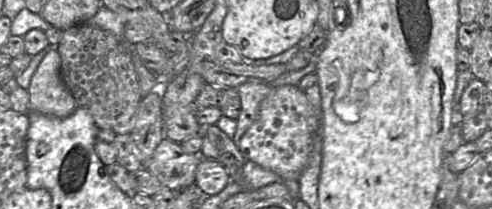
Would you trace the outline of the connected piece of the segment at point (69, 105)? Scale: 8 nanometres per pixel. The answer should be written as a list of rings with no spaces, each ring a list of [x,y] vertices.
[[[50,50],[44,56],[31,78],[27,92],[30,97],[31,111],[57,118],[65,118],[72,115],[78,108],[75,98],[62,80],[61,57],[57,50]]]

